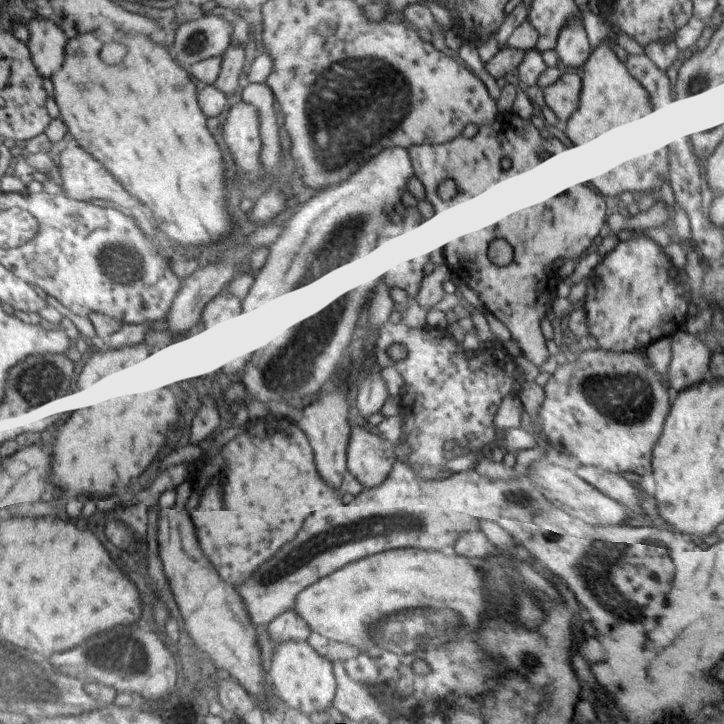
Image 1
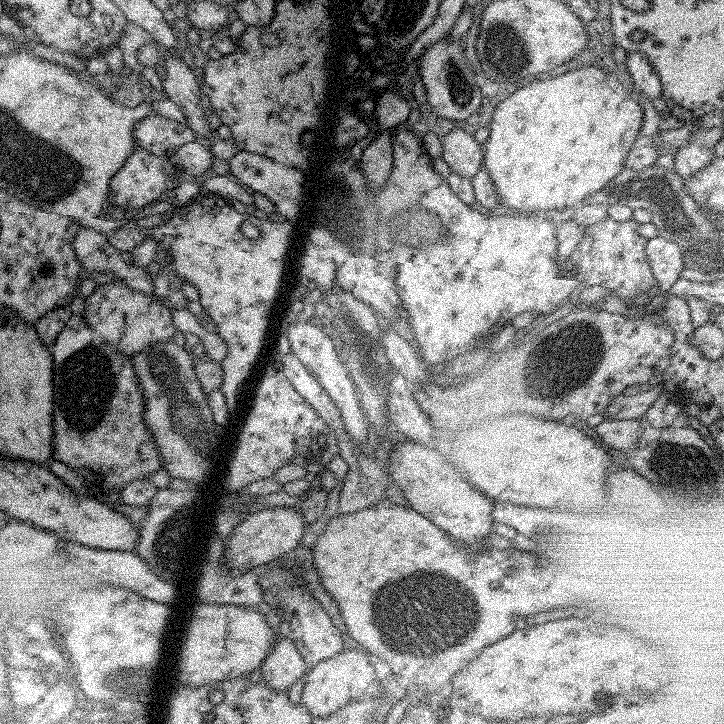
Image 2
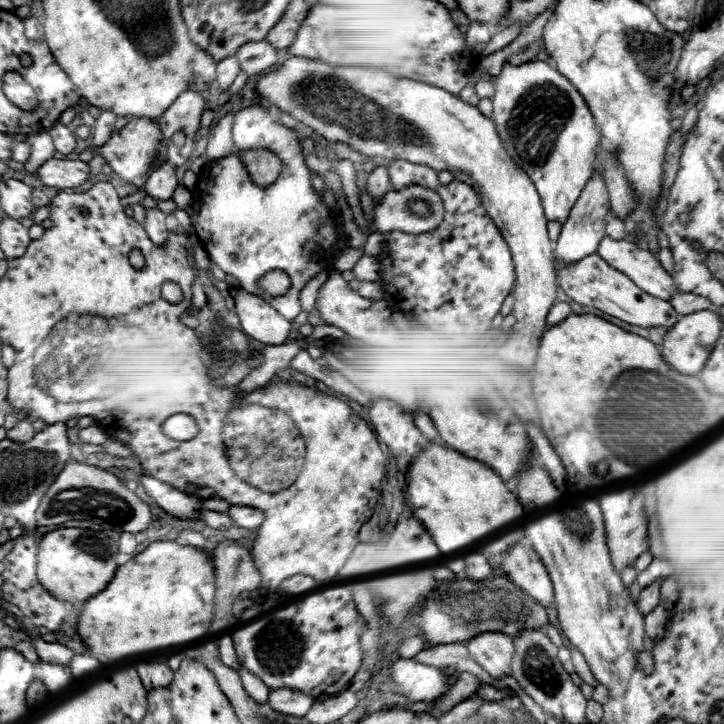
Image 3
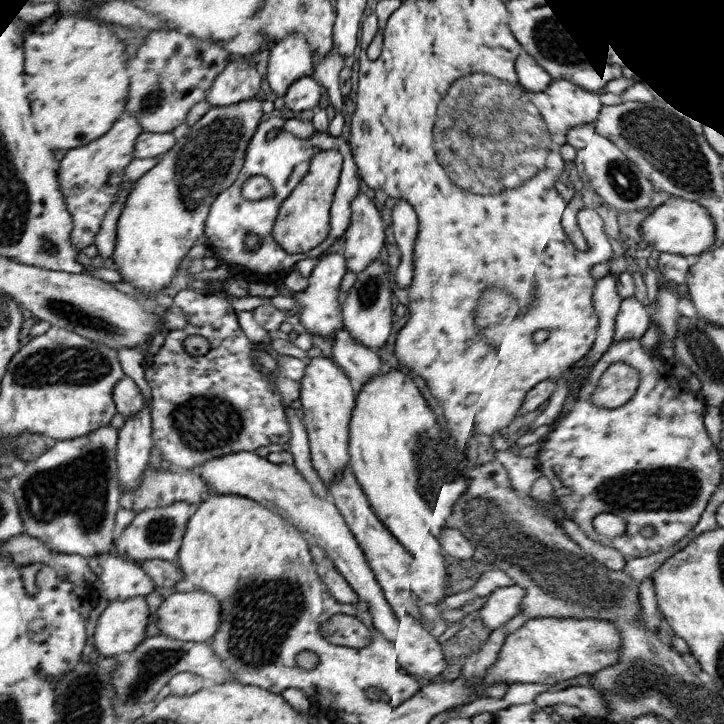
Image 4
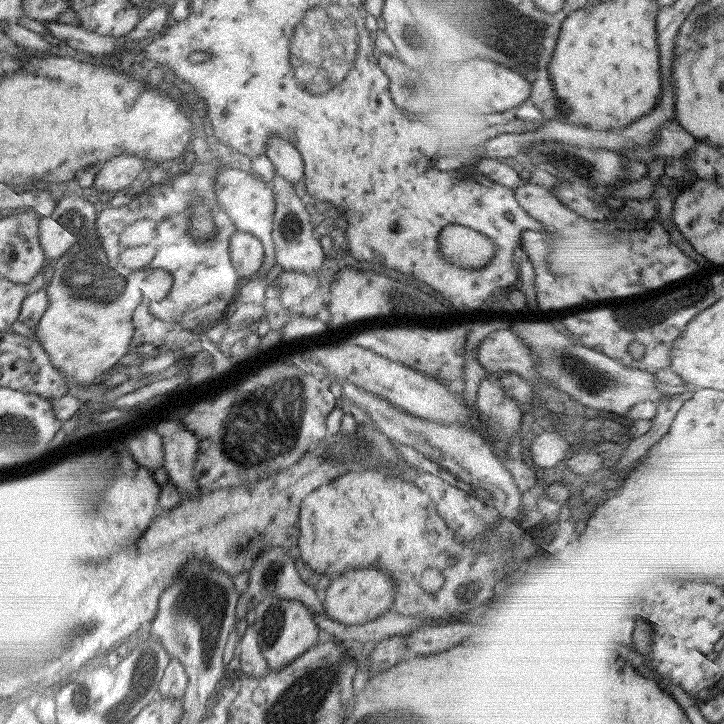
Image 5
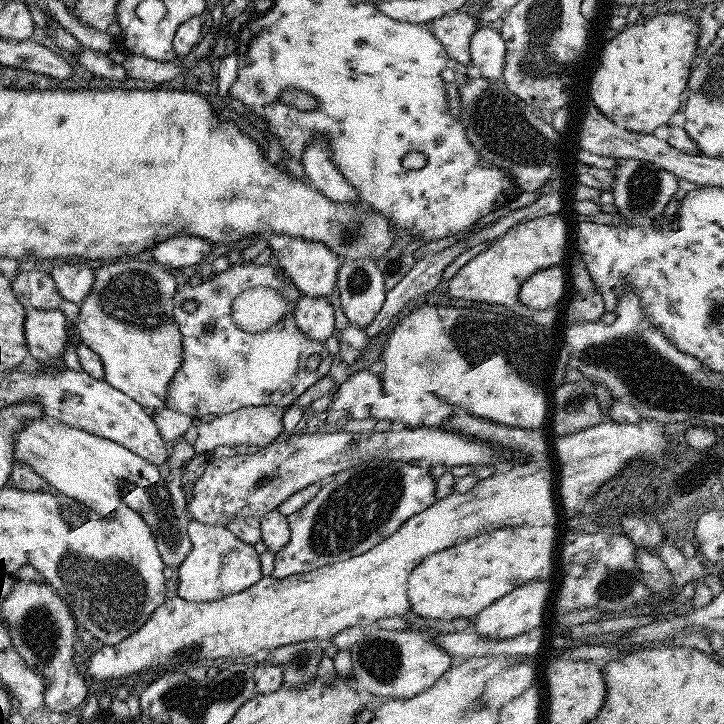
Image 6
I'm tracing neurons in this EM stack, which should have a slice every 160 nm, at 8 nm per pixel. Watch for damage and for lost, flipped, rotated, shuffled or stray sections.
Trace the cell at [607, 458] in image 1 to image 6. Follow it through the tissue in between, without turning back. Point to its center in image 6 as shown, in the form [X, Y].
[44, 328]

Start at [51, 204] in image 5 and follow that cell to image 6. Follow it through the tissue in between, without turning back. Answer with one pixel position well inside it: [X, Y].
[72, 282]

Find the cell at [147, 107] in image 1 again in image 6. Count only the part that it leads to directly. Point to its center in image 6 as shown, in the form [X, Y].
[633, 84]

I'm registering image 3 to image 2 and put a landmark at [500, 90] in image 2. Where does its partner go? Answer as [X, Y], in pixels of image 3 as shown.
[124, 553]

